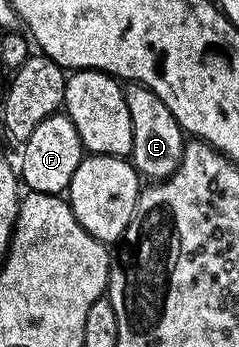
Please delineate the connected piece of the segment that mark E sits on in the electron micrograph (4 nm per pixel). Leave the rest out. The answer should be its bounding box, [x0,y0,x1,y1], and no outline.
[126,84,186,180]

